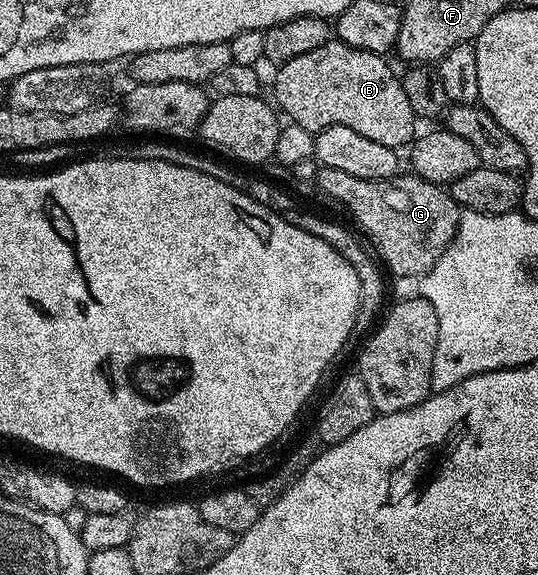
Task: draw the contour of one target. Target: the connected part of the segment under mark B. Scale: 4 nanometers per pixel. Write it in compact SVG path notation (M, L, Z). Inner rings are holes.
M329 40L321 48L305 52L305 56L293 56L293 60L276 69L279 71L275 74L274 101L292 123L307 131L344 126L369 140L377 140L377 144L406 147L416 137L417 115L409 104L409 96L405 96L400 75L387 67L387 60L384 55Z

